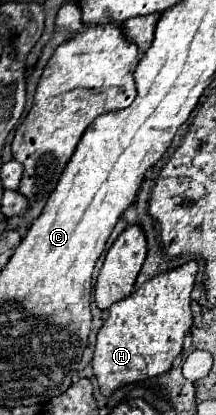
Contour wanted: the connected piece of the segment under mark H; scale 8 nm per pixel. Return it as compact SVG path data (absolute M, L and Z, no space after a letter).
M188 261L178 269L156 275L140 289L136 289L130 297L110 307L110 315L96 337L92 361L94 375L104 397L110 397L124 385L146 381L172 369L174 359L182 351L184 337L192 327L190 293L194 287L196 271L196 261Z

